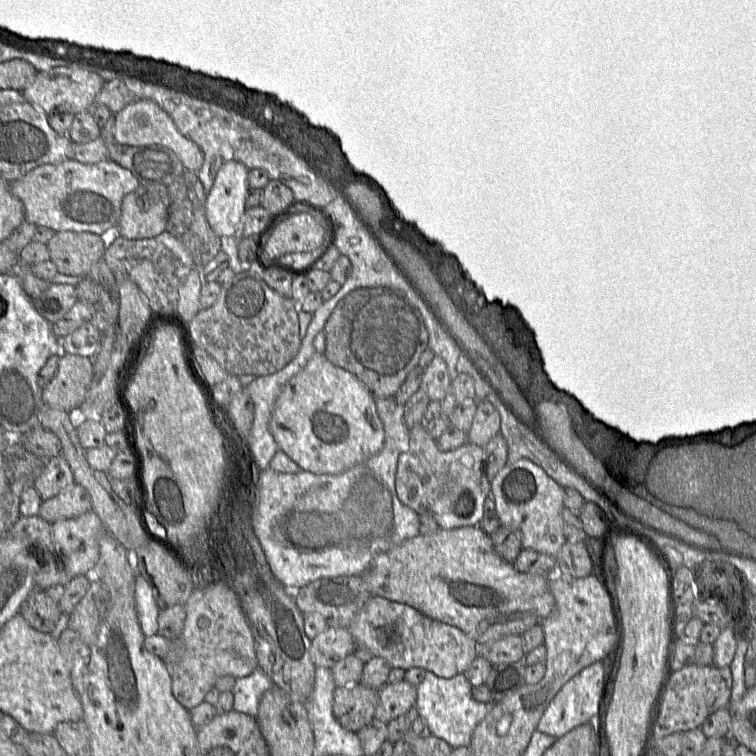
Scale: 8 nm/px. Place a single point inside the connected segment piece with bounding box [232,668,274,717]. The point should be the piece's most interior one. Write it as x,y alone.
248,690

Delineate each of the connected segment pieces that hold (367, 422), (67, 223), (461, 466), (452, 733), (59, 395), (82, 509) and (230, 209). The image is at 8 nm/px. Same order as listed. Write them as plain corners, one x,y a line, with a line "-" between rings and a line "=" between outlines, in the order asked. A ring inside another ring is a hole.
316,352
278,395
270,419
270,432
279,449
301,469
315,474
339,474
365,462
383,448
385,432
375,400
372,393
355,375
334,366
324,354
=
68,159
34,168
22,178
11,182
10,190
24,205
25,221
54,232
75,231
102,235
117,226
123,197
139,185
128,169
110,159
95,164
=
425,422
409,432
409,448
398,458
395,489
399,500
418,515
430,515
441,529
450,530
466,526
478,526
484,516
484,501
490,495
490,481
484,470
484,449
473,443
451,451
439,449
437,440
427,432
=
426,671
423,680
416,686
415,708
428,726
430,735
444,740
452,749
470,746
476,726
487,715
493,703
477,702
472,697
473,686
465,674
445,679
=
59,353
54,378
41,392
44,405
73,413
84,401
93,376
93,358
=
73,483
55,497
42,501
38,516
48,523
69,519
91,511
91,498
79,484
=
236,161
226,162
217,172
213,186
206,198
206,218
219,237
238,236
247,210
248,173

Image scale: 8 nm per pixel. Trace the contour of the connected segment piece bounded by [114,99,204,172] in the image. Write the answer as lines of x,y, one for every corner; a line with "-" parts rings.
135,99
116,113
114,138
118,143
128,146
163,145
172,150
185,169
191,172
198,172
203,165
204,158
201,149
182,135
171,117
151,100

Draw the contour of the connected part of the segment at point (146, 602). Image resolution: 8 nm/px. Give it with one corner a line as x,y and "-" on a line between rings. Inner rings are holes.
136,575
135,578
135,608
143,634
157,634
157,617
160,610
153,598
151,587
140,575

